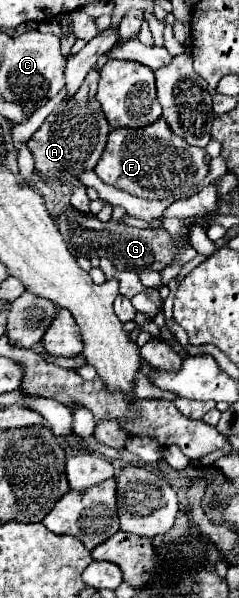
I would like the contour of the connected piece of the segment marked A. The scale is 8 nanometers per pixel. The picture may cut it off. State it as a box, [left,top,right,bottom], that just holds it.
[30,67,110,177]

